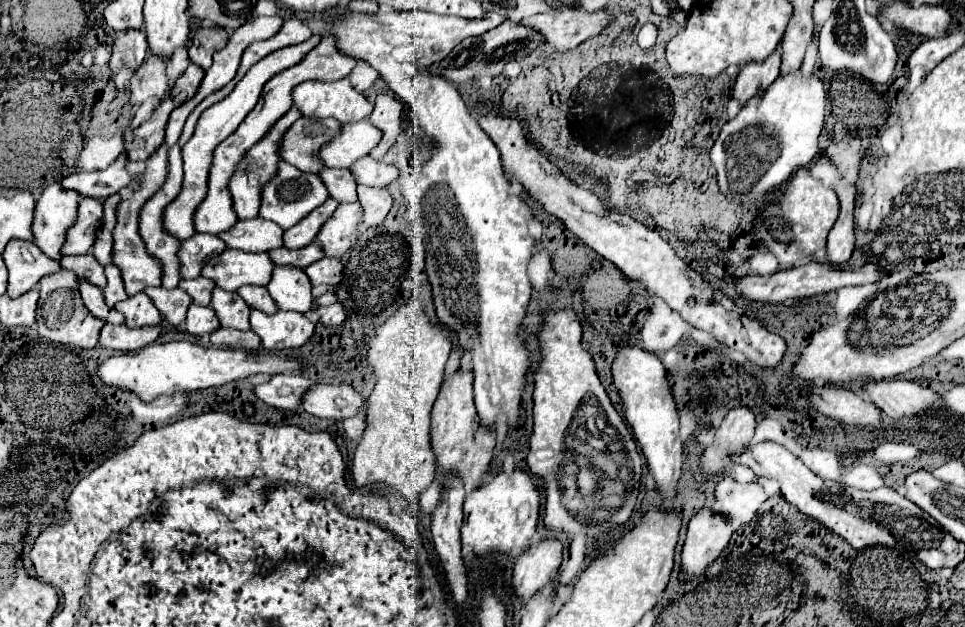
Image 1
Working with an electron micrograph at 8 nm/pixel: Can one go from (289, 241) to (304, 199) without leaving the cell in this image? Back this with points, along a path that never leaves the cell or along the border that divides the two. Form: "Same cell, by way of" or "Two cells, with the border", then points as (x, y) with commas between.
Two cells, with the border (285, 230), (296, 225), (298, 221), (309, 215), (316, 207), (323, 205), (326, 199), (330, 197)

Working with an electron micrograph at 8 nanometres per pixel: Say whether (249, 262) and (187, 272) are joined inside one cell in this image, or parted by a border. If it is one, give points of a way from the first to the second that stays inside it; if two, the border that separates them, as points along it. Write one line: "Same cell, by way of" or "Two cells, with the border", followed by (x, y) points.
Two cells, with the border (201, 276), (201, 272), (204, 268), (204, 265), (208, 263), (210, 259), (213, 259), (214, 257), (220, 255), (220, 253), (224, 252), (227, 248)

